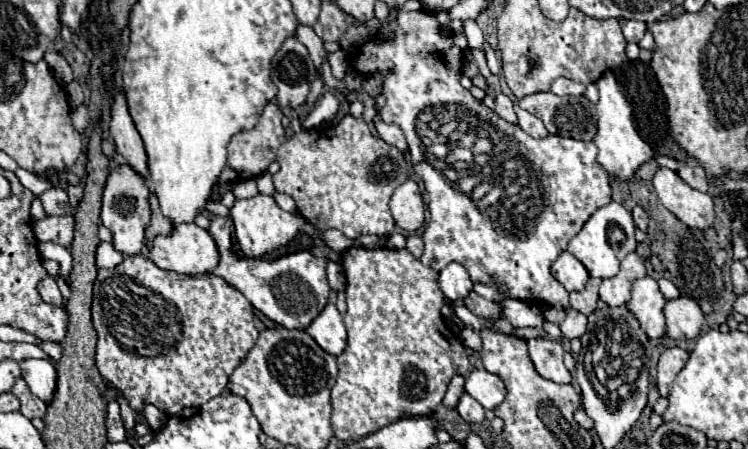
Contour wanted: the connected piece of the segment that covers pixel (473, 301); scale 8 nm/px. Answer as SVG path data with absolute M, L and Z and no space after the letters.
M470 292L466 298L464 298L464 306L476 314L478 318L486 318L486 320L500 320L502 316L502 306L498 302L492 302L492 300L486 300L482 298L480 294L476 292Z

